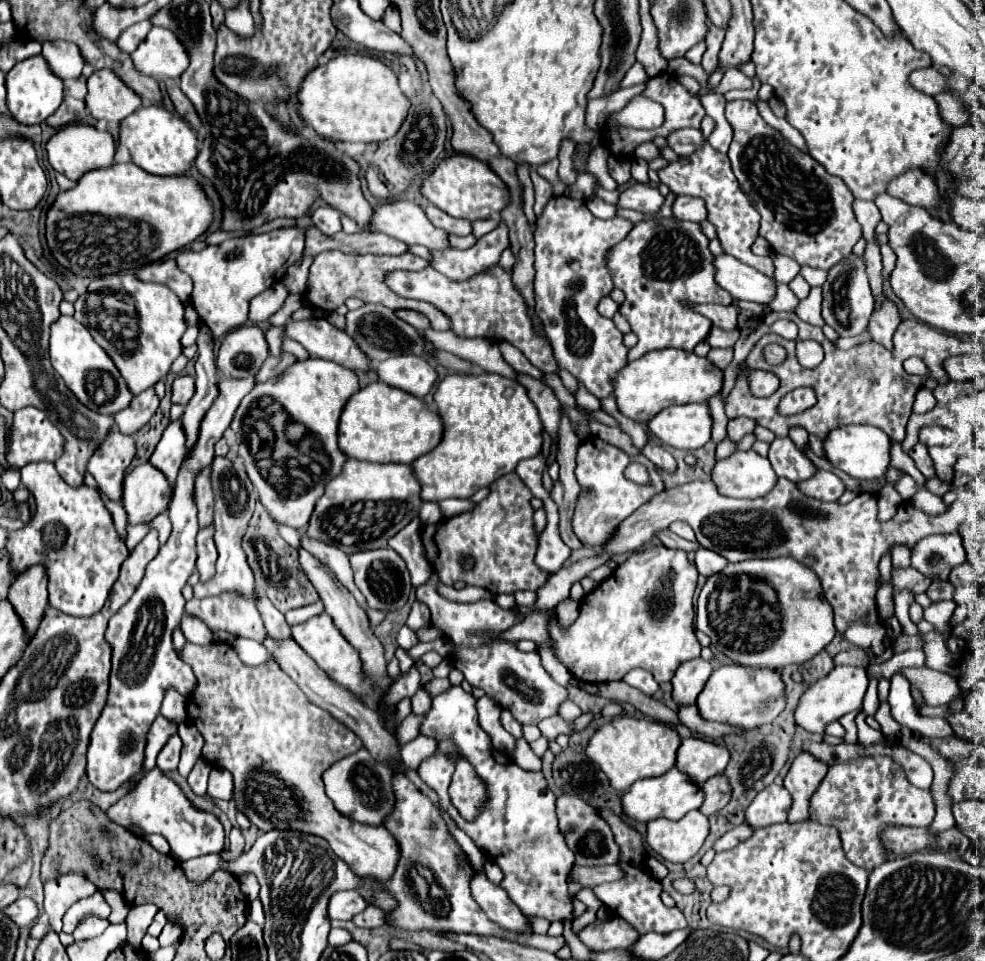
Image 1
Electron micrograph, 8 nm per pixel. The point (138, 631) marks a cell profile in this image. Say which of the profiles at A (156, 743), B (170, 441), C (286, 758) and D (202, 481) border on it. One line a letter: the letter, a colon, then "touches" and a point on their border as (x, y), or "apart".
A: touches (146, 742)
B: touches (178, 473)
C: touches (192, 671)
D: touches (193, 492)

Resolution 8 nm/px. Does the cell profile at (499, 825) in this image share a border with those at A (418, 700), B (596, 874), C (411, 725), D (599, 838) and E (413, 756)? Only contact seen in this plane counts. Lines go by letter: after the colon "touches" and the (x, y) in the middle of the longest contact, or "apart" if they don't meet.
A: touches (431, 705)
B: touches (569, 872)
C: touches (421, 723)
D: touches (563, 833)
E: touches (431, 738)

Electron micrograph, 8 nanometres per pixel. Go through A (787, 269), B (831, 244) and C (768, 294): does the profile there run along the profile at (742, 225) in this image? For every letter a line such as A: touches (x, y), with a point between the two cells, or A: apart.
A: touches (773, 265)
B: touches (744, 193)
C: touches (748, 265)

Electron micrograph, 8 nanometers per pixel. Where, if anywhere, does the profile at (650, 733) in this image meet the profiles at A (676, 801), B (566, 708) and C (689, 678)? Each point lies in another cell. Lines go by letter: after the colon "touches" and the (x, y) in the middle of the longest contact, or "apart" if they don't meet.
A: touches (649, 777)
B: apart
C: apart

